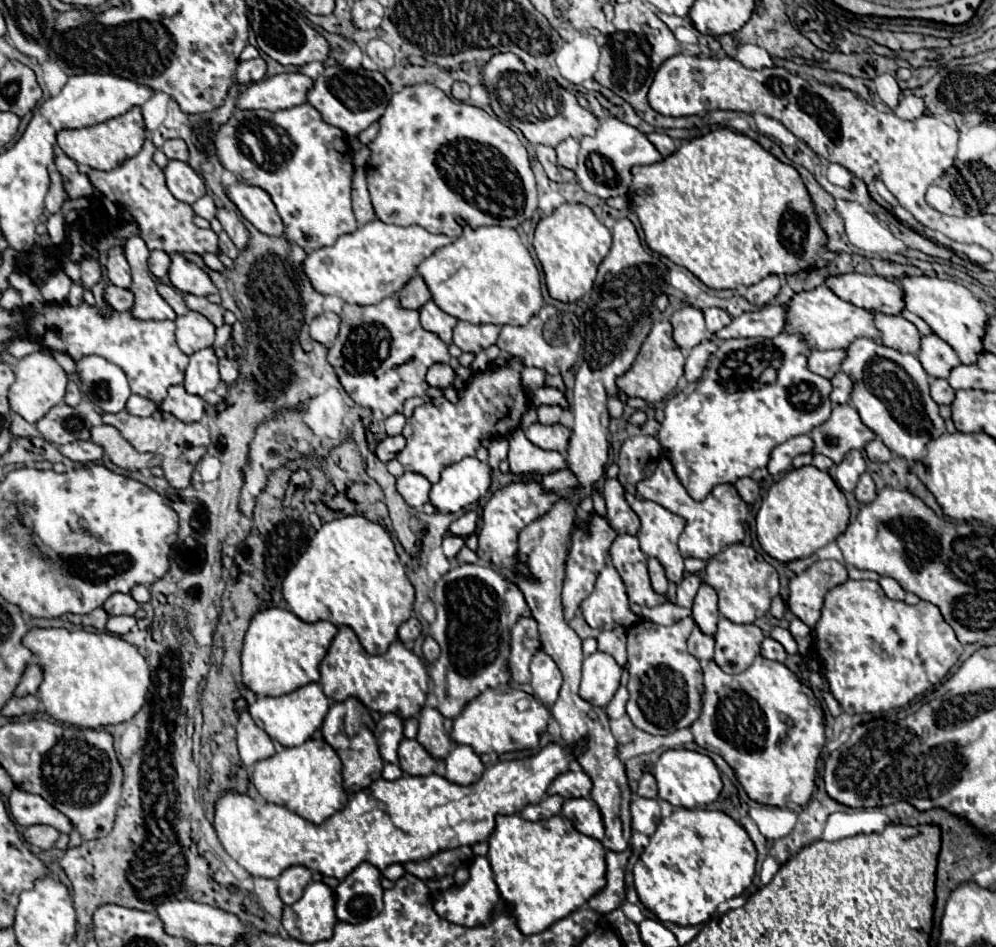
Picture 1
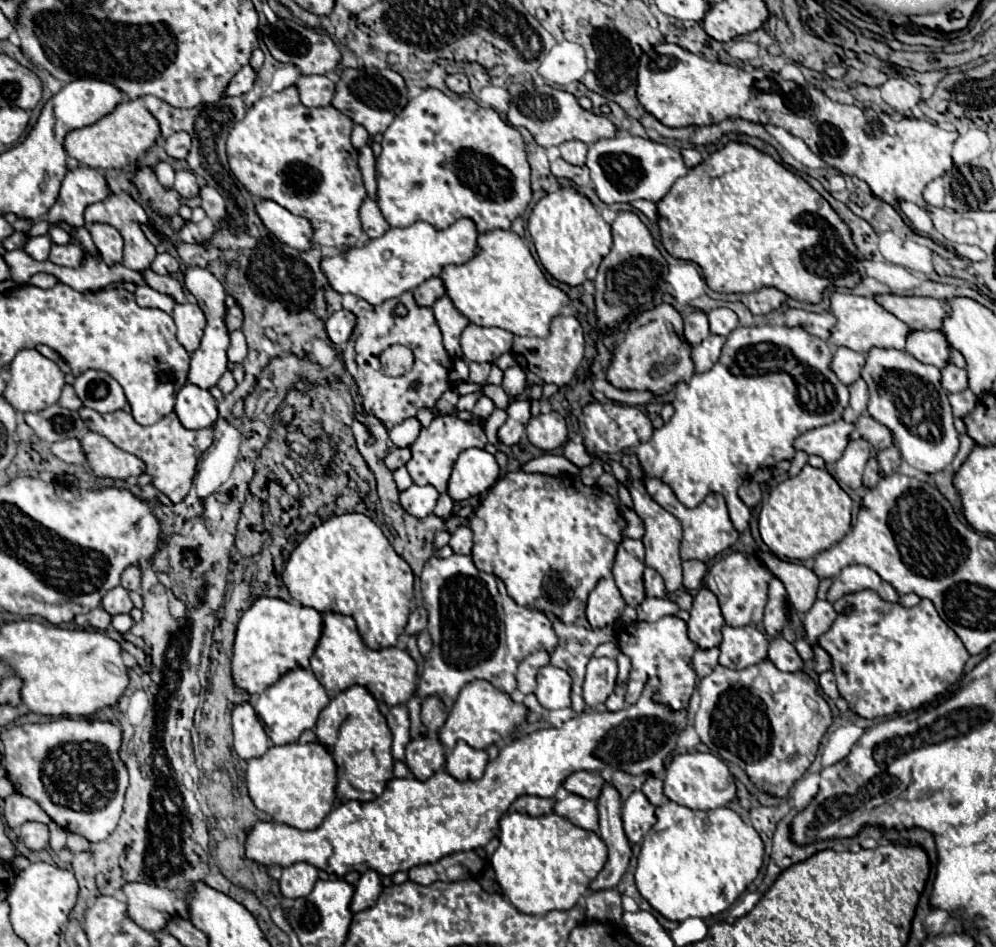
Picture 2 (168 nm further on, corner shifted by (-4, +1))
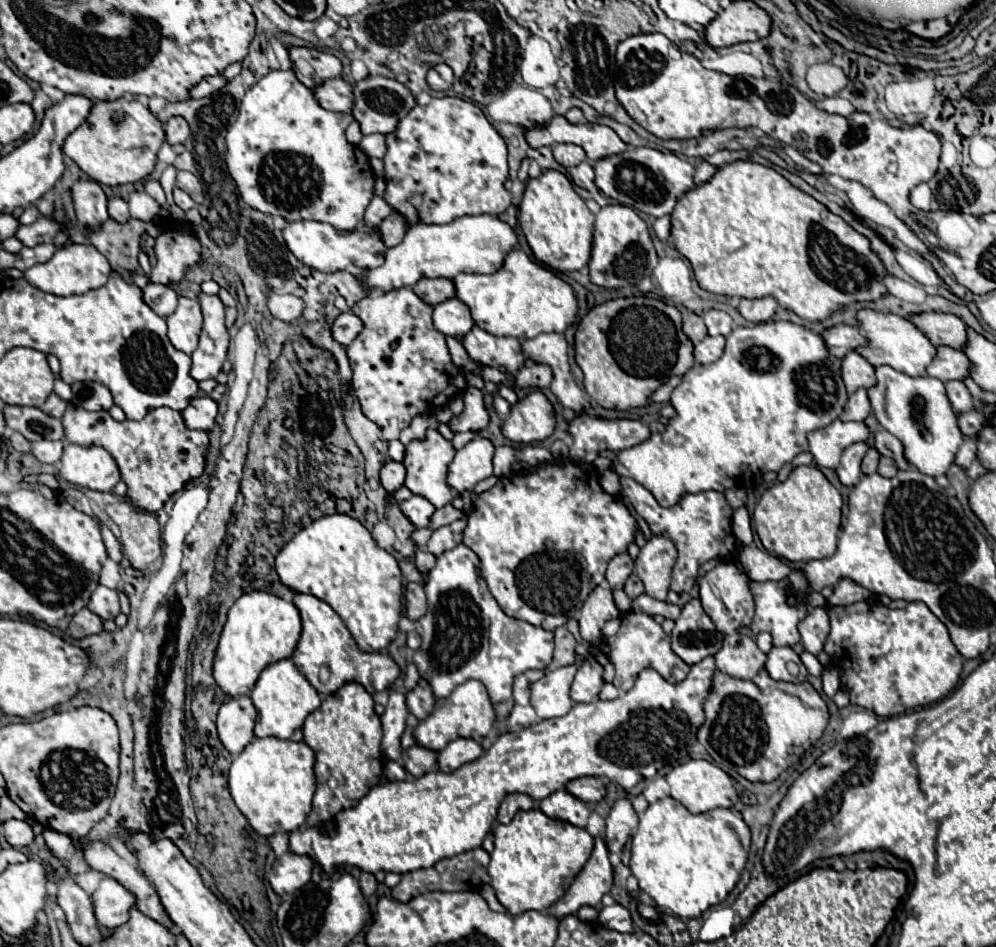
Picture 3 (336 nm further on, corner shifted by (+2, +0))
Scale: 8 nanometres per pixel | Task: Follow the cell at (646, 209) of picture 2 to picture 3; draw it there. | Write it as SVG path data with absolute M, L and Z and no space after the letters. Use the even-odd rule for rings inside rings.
M667 217L655 219L655 221L653 221L653 229L655 229L655 233L657 233L657 237L659 237L661 241L667 241L667 239L669 239L669 219L667 219Z

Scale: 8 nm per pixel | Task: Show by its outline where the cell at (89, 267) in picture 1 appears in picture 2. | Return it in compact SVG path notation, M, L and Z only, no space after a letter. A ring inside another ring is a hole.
M51 244L49 260L59 266L77 266L77 262L81 262L81 254L83 254L83 248L77 244L65 244L65 246Z

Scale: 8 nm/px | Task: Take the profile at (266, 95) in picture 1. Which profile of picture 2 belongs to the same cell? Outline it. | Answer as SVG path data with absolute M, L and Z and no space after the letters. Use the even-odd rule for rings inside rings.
M299 76L295 86L305 106L329 106L335 94L335 82L329 76Z

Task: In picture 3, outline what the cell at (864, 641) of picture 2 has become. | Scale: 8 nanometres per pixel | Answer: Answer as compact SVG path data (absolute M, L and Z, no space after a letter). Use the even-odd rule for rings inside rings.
M911 601L903 609L889 609L881 603L853 603L849 607L829 607L831 633L823 651L841 669L841 689L849 693L853 705L867 707L879 717L893 717L909 709L929 705L945 697L959 681L963 657L955 649L947 627L929 611L923 601Z

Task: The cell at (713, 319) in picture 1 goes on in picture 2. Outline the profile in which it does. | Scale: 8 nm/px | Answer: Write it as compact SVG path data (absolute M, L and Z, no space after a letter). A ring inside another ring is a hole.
M729 308L711 310L707 316L709 316L711 332L713 334L719 334L719 336L727 336L727 334L731 334L739 326L737 314L733 310L729 310Z

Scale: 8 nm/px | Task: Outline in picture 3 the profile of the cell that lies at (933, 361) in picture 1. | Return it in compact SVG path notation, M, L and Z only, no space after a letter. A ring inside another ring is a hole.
M947 381L945 389L947 389L947 397L957 413L965 413L965 411L975 409L975 401L963 381Z

